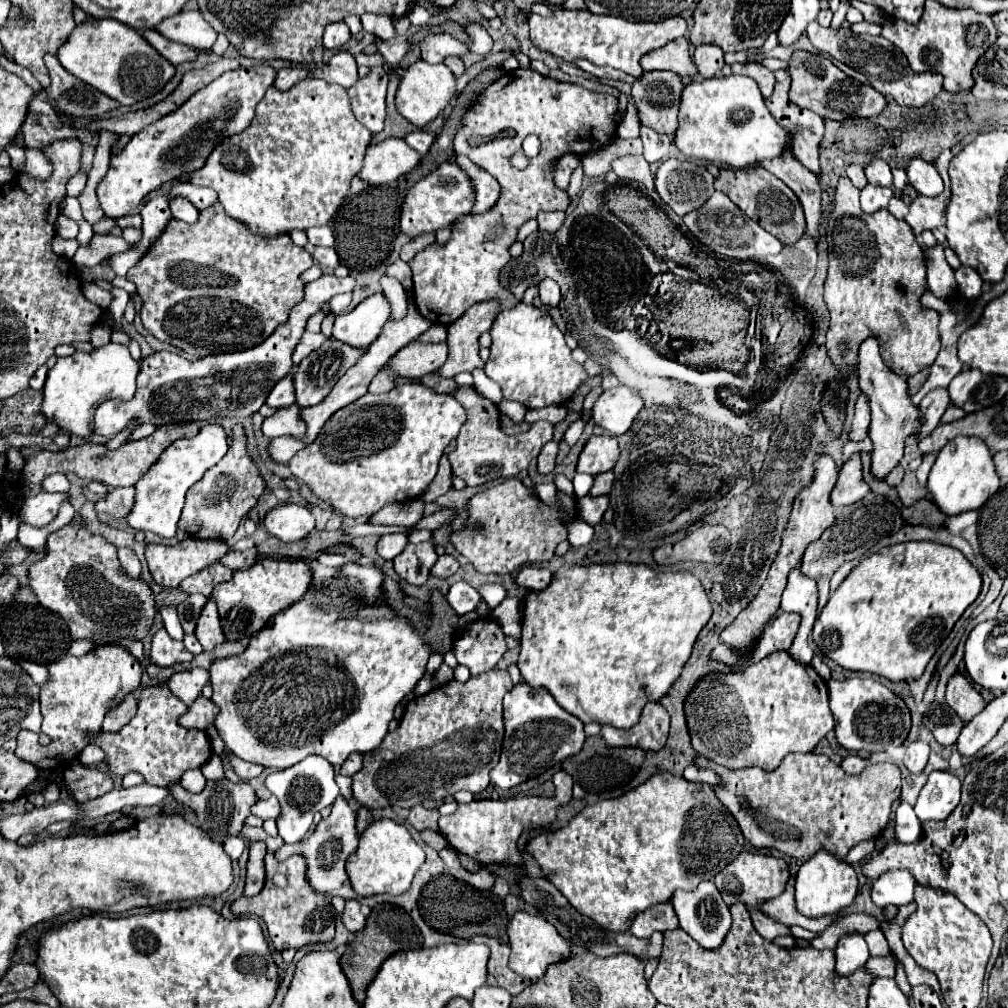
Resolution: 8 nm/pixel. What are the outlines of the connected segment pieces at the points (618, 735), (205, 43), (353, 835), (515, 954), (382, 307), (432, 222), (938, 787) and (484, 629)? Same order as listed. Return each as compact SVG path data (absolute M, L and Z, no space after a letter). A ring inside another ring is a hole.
M648 702L644 706L640 722L630 730L620 730L614 726L602 726L602 738L608 746L630 746L642 748L646 752L658 752L670 728L670 714L660 702Z
M198 10L174 14L172 18L160 22L156 30L164 34L168 40L192 46L196 50L210 50L210 46L216 40L216 32L210 28L210 24L202 18Z
M340 796L336 798L336 802L332 804L332 814L328 818L324 818L316 830L312 834L308 834L302 842L298 844L284 844L278 852L276 852L276 858L278 860L284 860L284 858L290 858L294 854L300 854L304 856L306 860L306 878L308 878L308 884L324 894L324 892L334 892L338 890L346 880L348 880L348 874L346 874L346 858L356 850L358 846L358 832L356 832L356 814L352 812L352 808L348 806L348 802Z
M516 912L514 918L508 924L508 938L510 938L510 948L512 948L510 968L520 976L530 978L532 982L540 980L546 974L546 968L550 964L566 960L570 956L568 940L564 940L558 934L558 930L552 924L544 922L544 918L540 918L540 916L530 916L526 912Z
M382 292L368 296L352 312L336 316L332 338L354 348L370 346L384 328L384 322L392 316L390 308L392 306Z
M444 162L436 172L422 178L416 186L412 186L406 194L402 216L400 216L400 230L404 230L408 236L416 238L424 232L436 232L438 228L454 222L460 216L466 216L472 206L476 204L472 178L460 170L460 166Z
M930 772L926 786L916 800L916 816L922 822L946 820L960 802L960 780L950 772Z
M478 618L456 640L456 658L458 658L460 664L464 664L464 666L470 668L472 676L494 668L494 664L502 658L502 654L506 650L508 650L506 648L506 636L504 636L504 632L500 630L500 626L492 618Z

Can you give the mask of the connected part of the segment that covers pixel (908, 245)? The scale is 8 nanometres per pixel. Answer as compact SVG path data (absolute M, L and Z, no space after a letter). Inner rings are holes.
M842 176L836 186L834 210L828 216L826 242L828 242L828 254L830 254L830 270L824 284L824 300L830 310L830 328L826 336L828 338L826 348L834 366L838 368L856 366L858 346L868 336L878 338L884 364L898 376L916 374L926 366L932 366L940 350L940 334L938 334L940 316L936 310L926 308L920 302L922 294L926 292L926 262L924 262L924 250L916 242L916 236L912 234L912 228L908 226L908 222L894 218L886 208L874 214L864 214L860 208L860 190L856 190L852 182L848 182L848 178ZM898 282L904 286L906 290L904 294L898 294L898 288L896 288Z

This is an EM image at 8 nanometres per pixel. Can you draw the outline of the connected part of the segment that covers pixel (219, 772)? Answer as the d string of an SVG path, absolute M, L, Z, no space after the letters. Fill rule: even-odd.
M212 754L208 762L201 767L201 771L207 780L215 781L225 776L222 759L216 754Z

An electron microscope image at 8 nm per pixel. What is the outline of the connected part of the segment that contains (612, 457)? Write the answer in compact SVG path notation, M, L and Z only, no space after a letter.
M590 436L584 450L580 452L576 472L600 474L612 470L620 458L620 448L612 436Z

